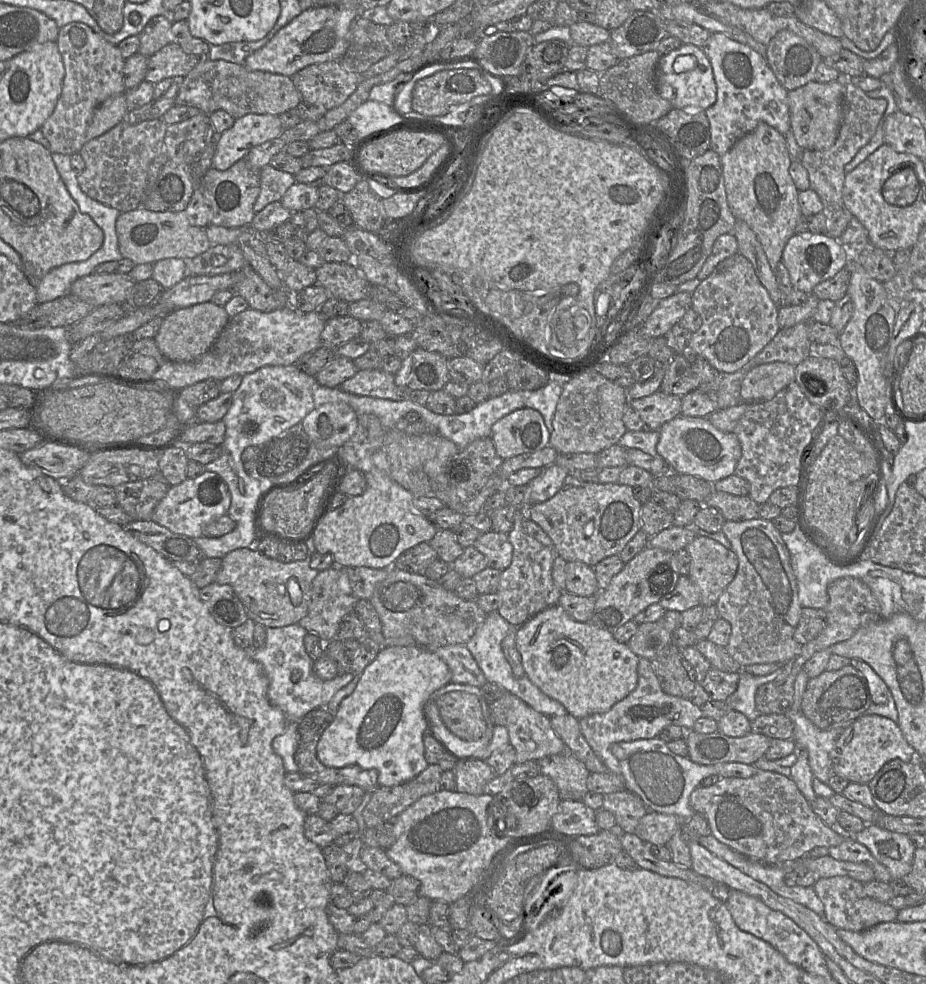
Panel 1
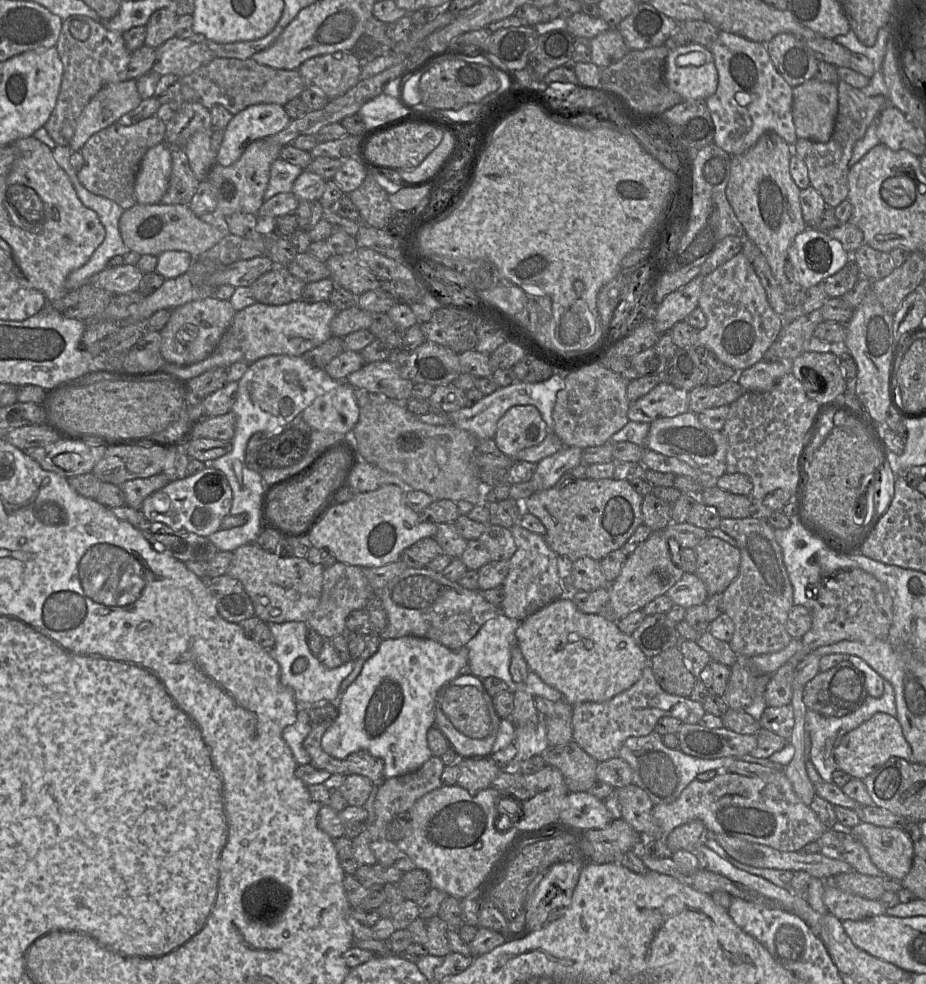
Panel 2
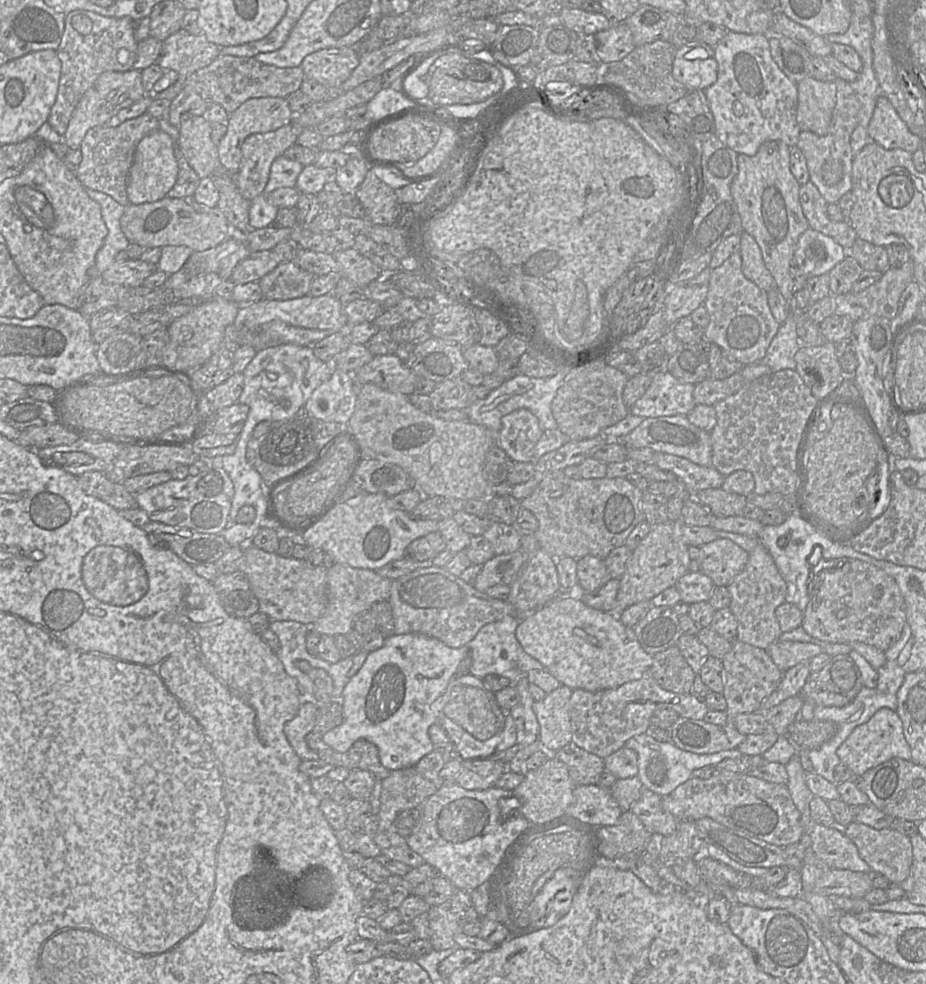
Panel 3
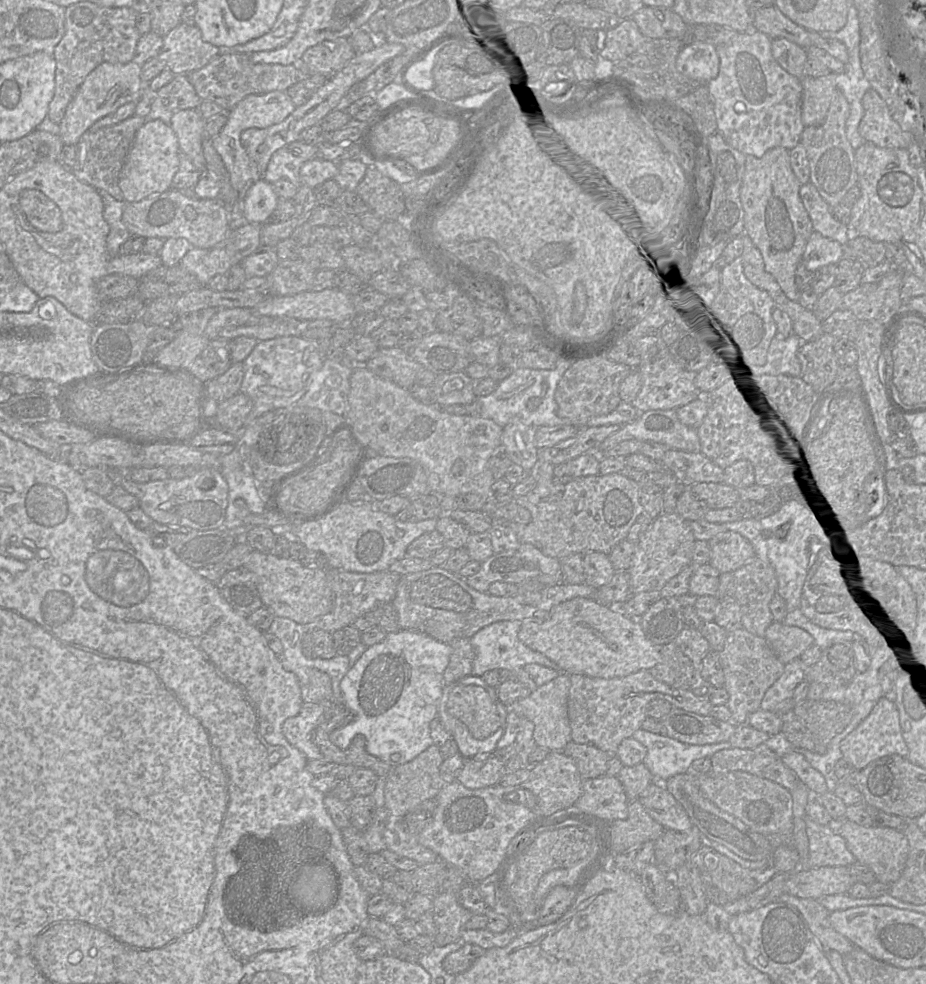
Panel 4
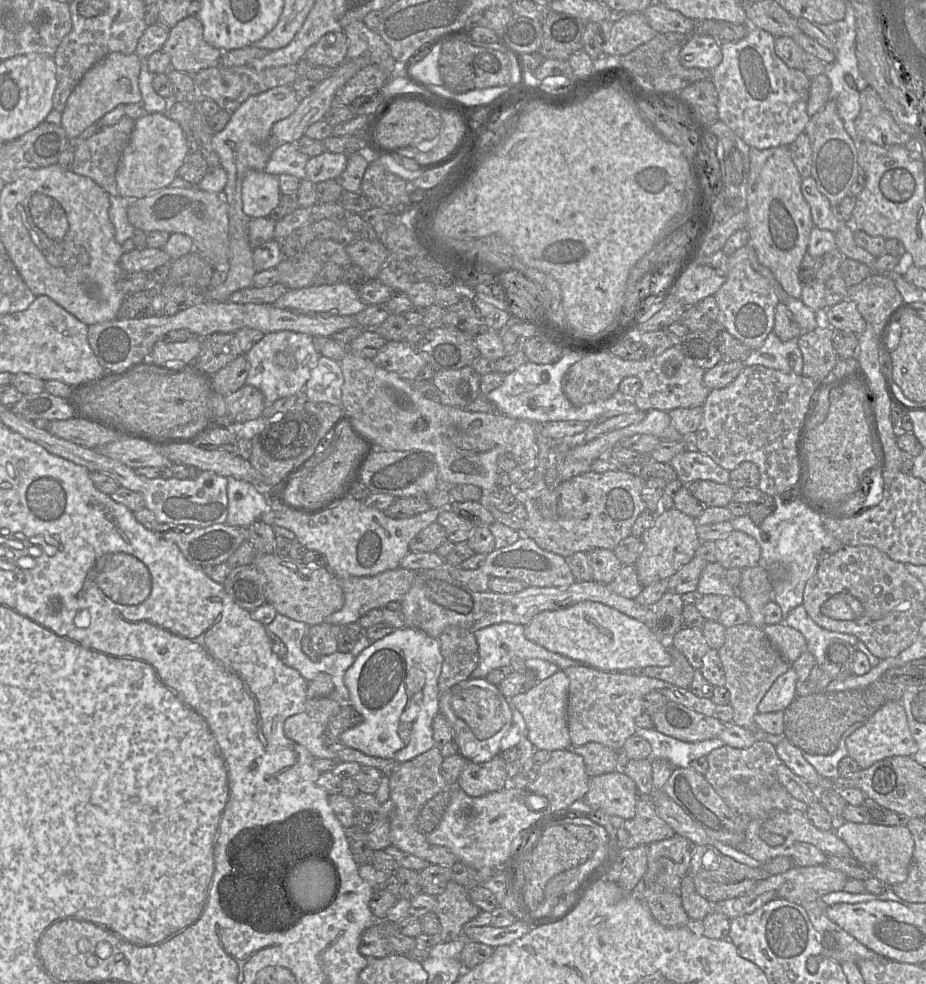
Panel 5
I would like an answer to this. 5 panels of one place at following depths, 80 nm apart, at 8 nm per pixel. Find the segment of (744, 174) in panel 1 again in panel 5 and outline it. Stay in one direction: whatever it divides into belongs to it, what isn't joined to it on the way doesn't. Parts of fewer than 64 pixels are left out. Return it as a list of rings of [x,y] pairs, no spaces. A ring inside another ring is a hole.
[[[789,146],[756,149],[750,147],[750,172],[747,183],[749,245],[757,254],[759,262],[769,268],[782,288],[793,298],[801,298],[803,284],[799,278],[799,269],[807,252],[811,230],[814,223],[811,209],[801,190],[802,177],[794,164]]]

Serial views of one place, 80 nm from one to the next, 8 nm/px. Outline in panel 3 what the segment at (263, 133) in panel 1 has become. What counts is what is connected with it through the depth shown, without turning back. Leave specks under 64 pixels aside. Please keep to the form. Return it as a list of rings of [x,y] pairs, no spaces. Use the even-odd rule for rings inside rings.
[[[259,97],[251,98],[242,103],[234,112],[230,113],[227,123],[227,132],[217,145],[220,166],[231,175],[238,172],[242,160],[242,144],[254,133],[274,131],[289,123],[293,117],[286,98]]]

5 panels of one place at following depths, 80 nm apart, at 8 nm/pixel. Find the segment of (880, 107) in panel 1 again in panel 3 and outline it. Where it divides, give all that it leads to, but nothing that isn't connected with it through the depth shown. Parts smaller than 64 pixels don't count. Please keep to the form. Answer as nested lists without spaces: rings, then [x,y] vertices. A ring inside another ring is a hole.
[[[836,78],[834,82],[837,88],[836,104],[828,133],[820,136],[811,131],[802,130],[796,144],[806,157],[810,181],[818,188],[828,204],[838,203],[840,198],[852,189],[851,134],[859,123],[862,107],[851,83],[840,78]]]

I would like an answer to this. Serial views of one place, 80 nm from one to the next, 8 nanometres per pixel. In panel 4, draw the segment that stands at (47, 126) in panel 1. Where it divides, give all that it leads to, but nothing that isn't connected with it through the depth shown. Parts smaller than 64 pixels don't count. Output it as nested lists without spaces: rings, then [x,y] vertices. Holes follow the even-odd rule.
[[[81,1],[65,8],[65,33],[53,51],[56,61],[55,93],[48,118],[61,123],[66,109],[88,74],[103,62],[125,64],[133,60],[141,37],[136,26],[138,13],[128,7],[102,7]]]

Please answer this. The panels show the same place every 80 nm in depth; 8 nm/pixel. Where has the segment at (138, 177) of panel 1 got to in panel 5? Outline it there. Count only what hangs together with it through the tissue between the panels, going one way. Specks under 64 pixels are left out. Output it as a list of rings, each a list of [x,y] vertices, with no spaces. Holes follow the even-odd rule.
[[[124,116],[116,124],[102,127],[97,133],[81,141],[75,148],[71,171],[92,179],[110,195],[119,196],[116,172],[134,126],[135,120]]]

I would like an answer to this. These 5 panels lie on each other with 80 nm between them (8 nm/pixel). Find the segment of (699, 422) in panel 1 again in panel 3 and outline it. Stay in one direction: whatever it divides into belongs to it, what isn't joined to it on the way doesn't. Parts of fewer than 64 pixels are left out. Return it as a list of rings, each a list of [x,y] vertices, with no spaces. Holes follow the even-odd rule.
[[[687,415],[644,418],[639,426],[621,439],[621,442],[628,449],[651,448],[655,452],[686,458],[700,466],[713,466],[710,432],[693,425]]]

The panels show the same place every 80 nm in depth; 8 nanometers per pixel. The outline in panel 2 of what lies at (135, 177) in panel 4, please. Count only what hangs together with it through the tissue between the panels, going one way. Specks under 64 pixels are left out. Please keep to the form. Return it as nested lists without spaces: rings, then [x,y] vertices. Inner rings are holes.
[[[166,142],[150,148],[144,155],[135,181],[138,204],[158,204],[167,191],[172,171],[172,155]]]

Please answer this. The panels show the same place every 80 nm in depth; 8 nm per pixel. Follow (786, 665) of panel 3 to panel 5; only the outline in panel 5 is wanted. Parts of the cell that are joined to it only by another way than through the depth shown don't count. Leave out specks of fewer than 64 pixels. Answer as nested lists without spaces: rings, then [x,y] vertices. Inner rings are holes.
[[[784,622],[766,625],[764,632],[781,656],[791,665],[807,650],[805,637]]]

